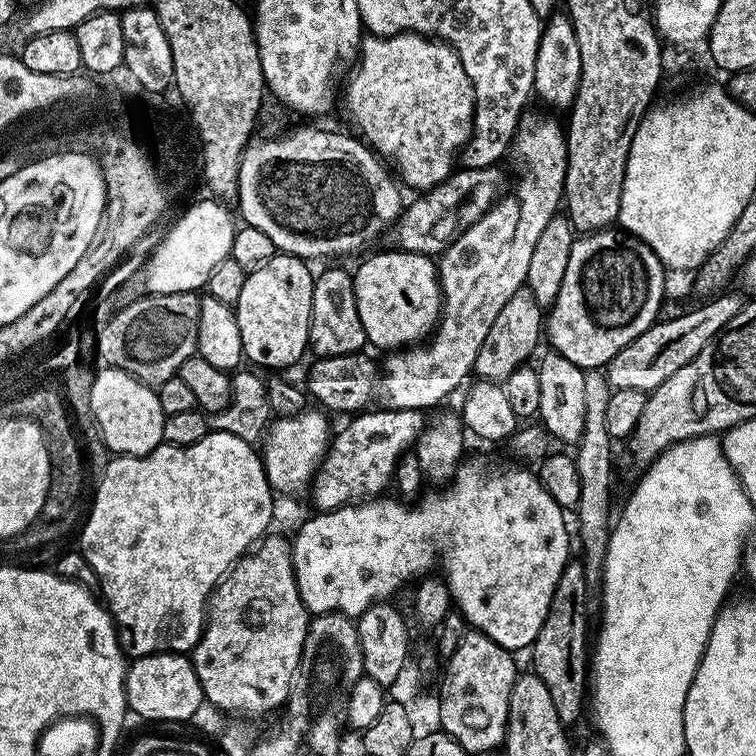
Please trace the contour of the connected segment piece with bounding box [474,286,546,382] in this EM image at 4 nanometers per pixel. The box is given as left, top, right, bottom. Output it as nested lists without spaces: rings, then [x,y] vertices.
[[[527,286],[518,289],[514,298],[510,298],[510,302],[502,306],[498,318],[494,318],[494,323],[490,325],[486,342],[482,342],[482,350],[478,350],[475,375],[484,382],[503,382],[521,364],[529,363],[528,355],[539,346],[540,340],[542,344],[542,329],[545,324],[545,313],[541,305],[536,303],[534,294],[530,294]]]

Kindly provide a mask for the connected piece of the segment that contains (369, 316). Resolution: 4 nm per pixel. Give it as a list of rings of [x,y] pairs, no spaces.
[[[391,251],[365,255],[365,260],[354,268],[354,298],[358,318],[362,318],[365,341],[383,350],[403,350],[421,343],[435,329],[442,307],[440,278],[433,257],[417,252]]]

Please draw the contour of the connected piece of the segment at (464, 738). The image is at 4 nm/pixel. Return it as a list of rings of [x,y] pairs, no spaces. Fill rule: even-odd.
[[[468,630],[458,650],[443,665],[444,681],[438,689],[441,729],[470,754],[499,749],[508,737],[510,694],[518,675],[512,656],[515,655],[509,649],[498,646],[486,634]]]

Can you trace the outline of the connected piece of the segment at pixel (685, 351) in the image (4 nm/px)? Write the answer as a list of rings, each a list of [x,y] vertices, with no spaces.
[[[732,291],[705,299],[705,304],[700,304],[697,308],[689,307],[681,316],[672,314],[669,315],[669,320],[657,319],[645,332],[638,334],[638,338],[634,338],[630,346],[618,350],[618,354],[614,354],[614,358],[606,365],[609,387],[613,390],[642,390],[652,393],[656,387],[662,386],[672,374],[682,370],[682,366],[695,360],[702,346],[713,340],[724,329],[726,322],[734,318],[734,314],[743,310],[745,297]]]

